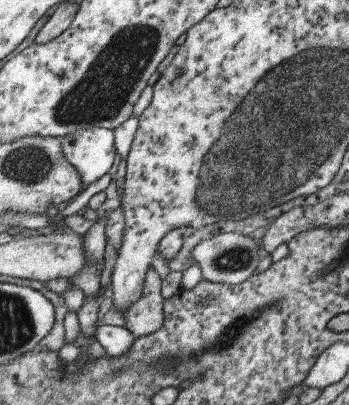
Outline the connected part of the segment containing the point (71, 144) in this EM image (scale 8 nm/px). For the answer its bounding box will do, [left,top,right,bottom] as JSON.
[61,128,117,187]

